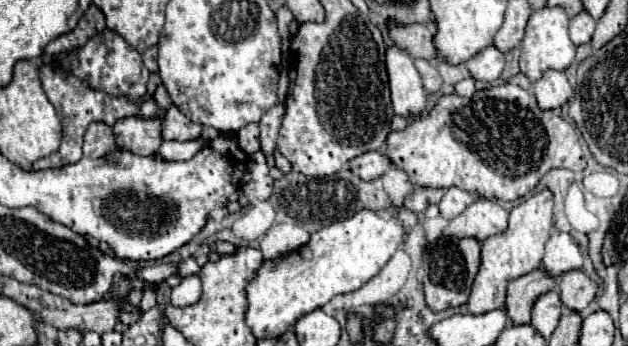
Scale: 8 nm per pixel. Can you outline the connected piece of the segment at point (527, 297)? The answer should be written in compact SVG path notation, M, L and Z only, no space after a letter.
M535 269L515 281L507 287L505 297L505 313L513 325L525 325L531 321L531 305L535 299L547 291L551 291L557 285L555 279L547 277L541 269Z

